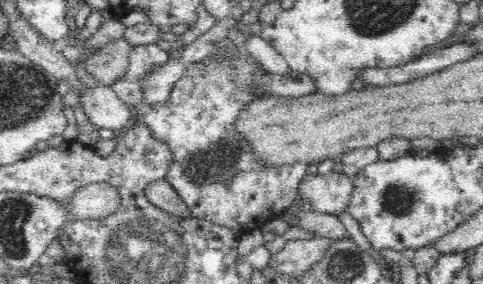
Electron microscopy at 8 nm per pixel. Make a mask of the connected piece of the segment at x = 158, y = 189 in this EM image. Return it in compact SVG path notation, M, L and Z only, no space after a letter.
M165 178L151 182L146 187L145 195L156 208L173 215L178 220L191 217L188 205L175 193Z

